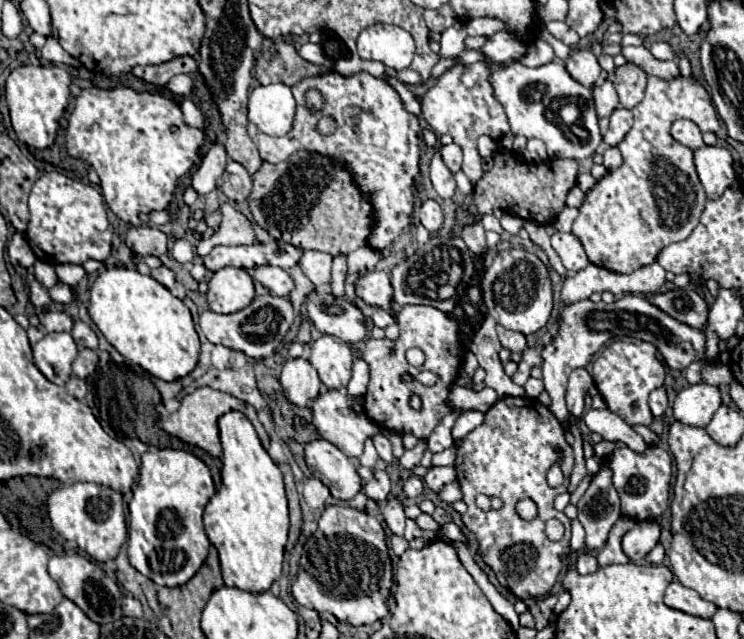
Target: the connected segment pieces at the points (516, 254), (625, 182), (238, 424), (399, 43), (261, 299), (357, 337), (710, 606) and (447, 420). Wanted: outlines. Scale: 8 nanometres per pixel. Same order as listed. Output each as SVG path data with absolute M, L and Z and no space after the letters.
M509 248L497 252L491 264L485 270L483 282L483 300L487 312L505 328L521 334L537 334L547 326L553 312L553 288L547 266L525 248Z
M679 74L673 80L649 76L645 98L631 112L635 116L633 128L619 144L619 150L623 154L623 166L619 166L615 172L607 172L587 192L585 202L579 208L579 216L573 224L573 234L581 240L589 262L619 274L631 274L633 270L639 270L645 264L653 264L661 248L685 240L699 224L699 216L703 214L707 196L697 178L697 172L693 170L693 152L689 148L679 148L679 142L671 138L669 134L671 124L677 119L685 118L693 120L703 133L717 132L721 128L709 92L701 82L697 82L693 74L691 76Z
M225 412L217 424L223 440L222 486L205 506L205 532L219 552L225 586L265 592L281 578L287 544L289 511L283 476L243 412Z
M373 24L359 34L357 50L365 60L379 60L389 68L403 70L415 56L415 40L399 26Z
M267 292L263 296L255 296L255 300L247 308L233 314L217 314L205 310L199 316L199 326L209 342L223 344L233 350L241 350L247 356L261 360L261 358L269 358L271 352L279 352L285 346L285 334L291 330L293 320L295 320L295 310L291 300Z
M311 292L307 296L307 314L309 320L313 322L313 326L321 332L321 334L331 334L341 338L343 342L361 342L367 338L367 328L365 328L365 316L363 312L353 304L347 302L345 298L335 298L329 292Z
M673 580L673 582L667 586L663 602L665 602L669 608L675 608L675 610L681 610L681 612L685 612L685 614L699 616L699 618L711 618L711 616L717 612L717 606L715 606L713 602L703 600L695 590L685 588L679 580Z
M455 410L455 412L447 414L447 416L439 422L439 426L433 430L433 434L431 434L429 440L427 440L429 450L431 450L433 454L435 454L435 452L441 452L441 450L445 450L445 448L449 448L449 446L453 446L451 428L453 428L455 420L457 420L463 412L465 412L465 410Z

